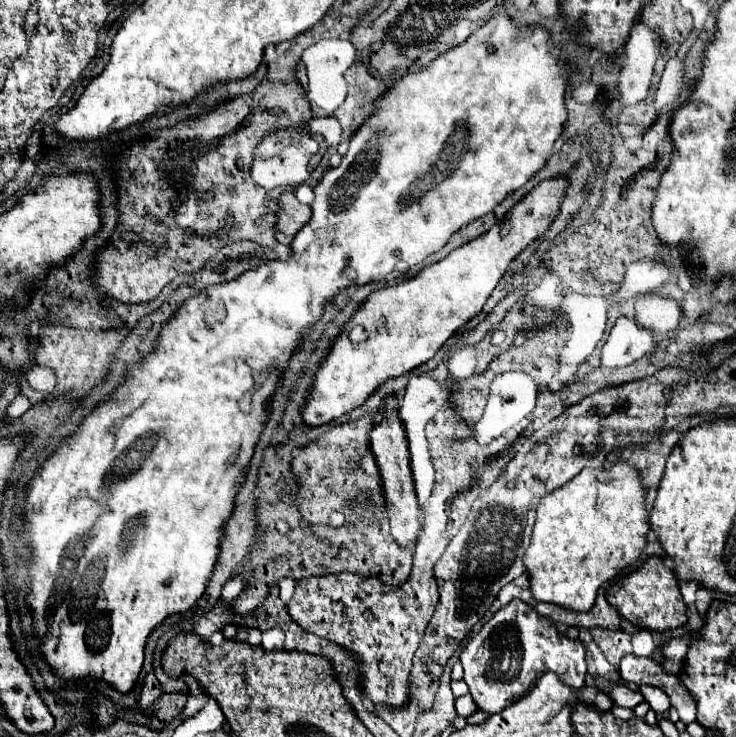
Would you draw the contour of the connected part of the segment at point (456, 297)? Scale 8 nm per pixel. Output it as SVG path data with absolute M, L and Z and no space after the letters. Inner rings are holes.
M558 177L558 179L550 179L550 181L542 181L538 183L522 201L518 201L512 211L504 217L504 221L496 223L488 233L472 239L470 243L462 245L460 249L452 251L448 257L444 257L442 261L424 267L416 277L402 281L398 285L386 287L386 289L378 289L374 291L368 301L360 307L360 311L354 315L354 319L348 323L346 331L334 341L332 351L328 353L328 357L324 359L316 381L314 381L314 389L312 395L308 397L304 409L302 409L302 417L308 425L324 425L356 407L360 407L380 385L384 385L388 379L396 379L408 371L412 371L414 367L430 361L436 351L460 329L464 327L472 317L476 317L486 299L490 297L490 293L494 291L494 287L498 285L500 277L504 275L504 271L508 269L510 261L532 241L536 241L538 237L544 235L544 231L548 229L548 225L554 221L554 217L558 215L562 197L564 197L564 189L566 189L566 179ZM386 317L386 325L378 329L378 321ZM350 325L364 325L370 333L370 339L366 343L354 343L348 335Z

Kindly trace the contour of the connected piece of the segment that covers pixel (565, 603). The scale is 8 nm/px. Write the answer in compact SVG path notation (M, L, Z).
M616 463L610 471L582 469L560 489L540 499L536 509L536 525L530 547L524 553L524 567L530 577L530 591L536 601L554 603L570 611L590 611L602 583L616 577L624 567L632 565L644 545L648 531L648 513L644 507L646 491L640 475L626 463Z

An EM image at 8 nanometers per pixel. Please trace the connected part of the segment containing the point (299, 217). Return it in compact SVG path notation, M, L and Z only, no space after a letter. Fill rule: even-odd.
M282 193L278 197L278 211L276 211L276 241L280 241L282 245L290 245L294 235L298 233L298 229L302 229L302 225L308 223L310 219L310 207L300 203L296 199L294 193Z

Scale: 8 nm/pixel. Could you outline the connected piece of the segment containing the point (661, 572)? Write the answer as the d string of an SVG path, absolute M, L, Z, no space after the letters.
M656 555L648 557L646 563L638 571L632 571L618 585L614 585L614 589L610 589L608 601L610 601L610 605L616 607L616 611L626 621L630 621L632 625L636 625L640 629L662 633L662 631L676 629L676 627L682 627L688 623L686 603L682 599L678 579L676 579L674 571L664 567L662 559Z

